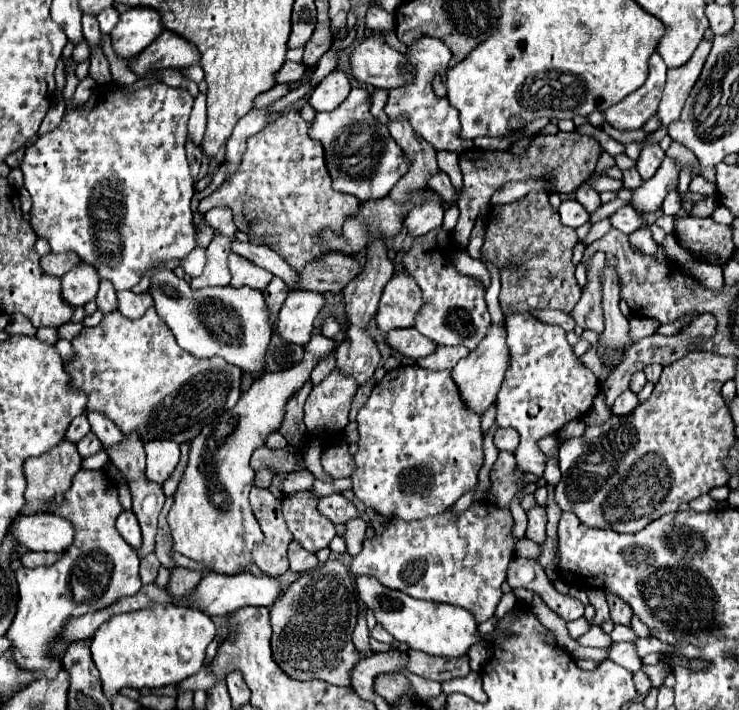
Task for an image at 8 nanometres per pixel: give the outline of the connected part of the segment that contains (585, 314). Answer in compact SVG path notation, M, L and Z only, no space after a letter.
M597 252L589 260L587 286L585 286L583 296L577 302L577 306L569 312L569 316L577 322L577 326L595 330L599 336L601 336L601 330L605 328L605 322L601 316L601 278L599 278L601 270L603 270L603 262L605 262L603 252Z

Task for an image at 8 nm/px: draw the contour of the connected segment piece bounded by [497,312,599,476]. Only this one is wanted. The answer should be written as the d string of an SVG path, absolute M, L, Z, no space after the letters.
M529 312L509 314L505 318L507 346L509 346L509 370L497 396L497 426L515 428L521 436L514 456L516 467L524 473L541 476L547 464L547 456L537 442L545 436L557 434L567 422L583 418L599 390L599 380L585 368L573 354L565 332L557 326L539 322Z

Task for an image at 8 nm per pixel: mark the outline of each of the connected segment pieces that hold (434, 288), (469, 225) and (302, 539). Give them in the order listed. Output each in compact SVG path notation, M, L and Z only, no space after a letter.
M437 228L417 238L413 248L403 258L403 266L421 286L425 298L425 306L417 314L415 328L439 346L465 346L469 352L473 352L477 344L485 338L491 326L491 316L485 304L485 286L481 284L481 280L473 276L463 276L455 270L451 258L453 250L455 248L449 234Z
M557 132L551 136L537 136L533 144L525 150L523 156L511 156L511 152L483 152L477 148L469 148L461 152L459 166L463 172L465 188L460 192L457 206L460 215L452 233L457 248L466 248L476 219L483 210L489 208L489 198L497 188L501 188L509 180L529 180L529 178L545 178L549 180L549 192L569 194L579 188L593 172L601 154L601 144L593 136L581 136L579 132Z
M295 492L283 498L283 518L287 528L293 534L293 540L309 552L327 548L335 536L333 522L317 514L317 502L319 500L309 492Z

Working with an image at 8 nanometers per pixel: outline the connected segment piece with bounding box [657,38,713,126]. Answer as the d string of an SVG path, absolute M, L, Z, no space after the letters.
M703 38L687 64L667 70L667 84L665 84L663 100L661 100L659 110L657 110L663 126L669 126L681 114L681 108L689 96L689 90L697 82L701 68L703 68L703 64L711 52L711 44L713 44L711 40Z

